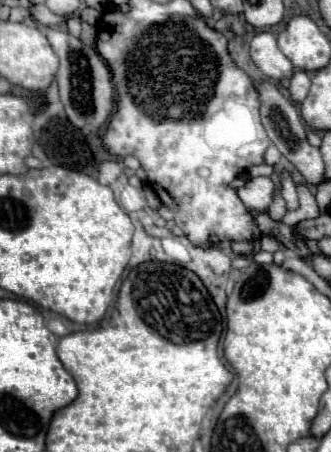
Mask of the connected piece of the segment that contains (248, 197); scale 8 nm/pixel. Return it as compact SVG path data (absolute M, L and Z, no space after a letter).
M253 178L243 188L239 188L239 198L249 210L261 214L269 210L275 192L277 192L277 186L271 178Z

